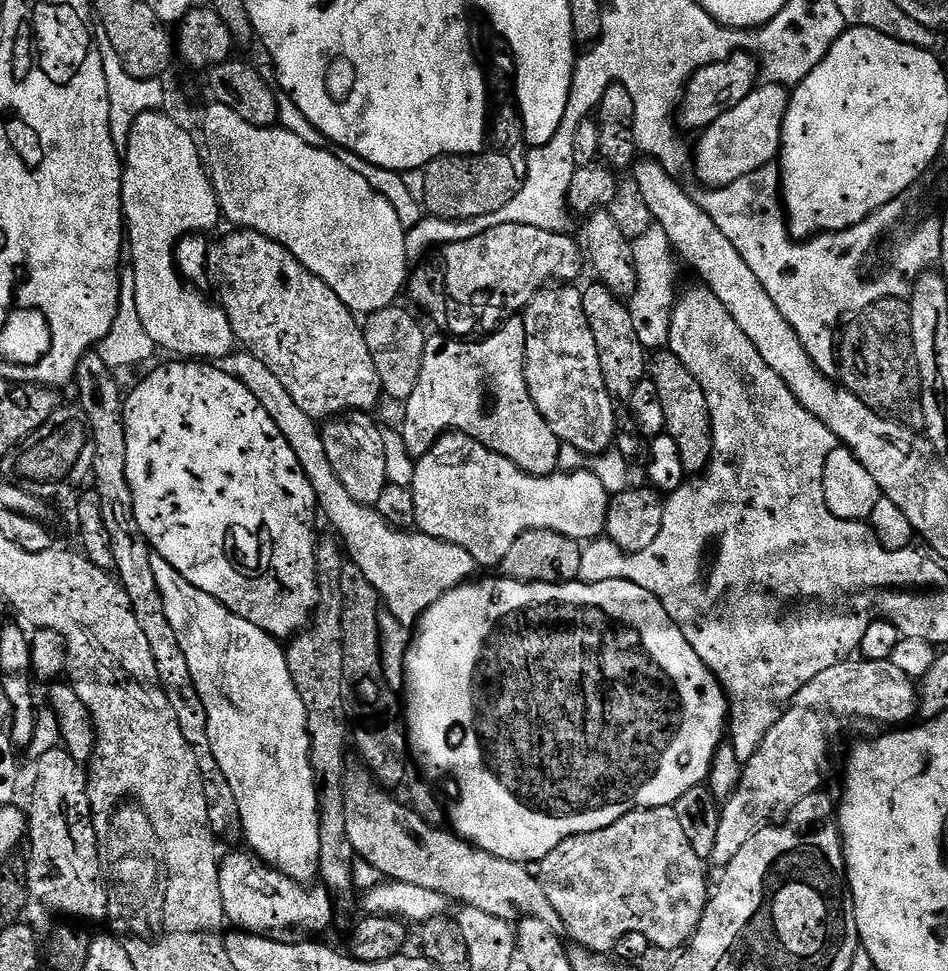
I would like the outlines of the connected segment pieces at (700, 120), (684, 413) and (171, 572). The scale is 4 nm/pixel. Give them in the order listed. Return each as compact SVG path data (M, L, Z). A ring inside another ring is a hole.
M733 52L724 60L702 66L684 85L684 91L678 101L679 127L696 128L695 130L709 128L715 120L722 118L722 114L726 114L726 110L738 106L738 102L746 99L757 84L758 60L751 52Z
M667 350L651 353L650 378L654 386L658 386L658 394L662 397L662 411L666 414L664 431L674 440L685 473L703 473L712 459L712 423L710 410L706 406L706 394L702 394L698 378L694 378L694 374L682 366L679 358Z
M153 555L152 565L154 566L154 578L158 578L158 590L162 594L162 606L166 606L166 618L170 618L170 626L174 626L174 630L178 634L178 646L182 646L182 654L186 658L190 678L194 682L196 692L200 696L200 704L204 708L204 722L208 725L210 750L214 754L222 774L226 774L226 782L230 782L230 790L234 790L234 799L238 802L238 814L242 814L243 839L248 840L247 847L264 863L279 870L283 876L288 876L302 885L307 885L317 879L320 871L318 866L318 802L314 790L316 775L310 762L312 743L308 737L306 706L302 706L302 698L294 686L294 678L290 678L287 651L282 647L281 641L277 637L266 634L266 630L254 626L254 622L246 622L246 618L238 618L238 614L234 614L229 608L222 606L222 602L210 598L210 594L198 590L198 586L190 586L190 582L186 582L186 578L182 578L182 574L178 574L178 570L174 570L174 566L170 566L170 562L166 562L166 558Z

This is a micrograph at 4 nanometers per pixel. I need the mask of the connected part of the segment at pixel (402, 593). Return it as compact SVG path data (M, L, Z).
M242 350L231 357L230 370L261 403L278 430L282 430L286 442L290 442L290 450L294 450L294 458L298 458L298 466L302 466L306 478L310 478L310 486L314 486L319 511L323 515L325 512L329 522L340 531L339 539L347 559L360 567L362 574L366 574L366 582L376 588L383 607L394 614L398 622L415 625L426 614L426 610L438 602L438 598L475 577L472 575L478 571L476 559L462 550L462 546L442 542L419 530L391 528L376 513L375 507L360 505L346 492L346 486L330 466L317 421L299 409L294 398L287 393L286 386L264 362Z

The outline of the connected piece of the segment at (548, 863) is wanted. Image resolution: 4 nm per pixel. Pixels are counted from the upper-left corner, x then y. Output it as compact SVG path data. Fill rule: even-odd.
M673 807L635 808L635 810L628 812L622 818L618 818L618 822L614 822L602 830L594 830L593 832L566 838L558 846L554 846L554 850L550 850L550 854L546 854L544 859L539 861L539 864L541 866L541 874L538 879L542 890L546 892L546 898L552 907L555 919L558 918L564 923L565 929L563 928L563 931L565 933L568 931L576 939L575 943L579 947L589 948L590 951L597 954L611 953L615 949L618 938L622 938L622 934L627 932L644 935L653 949L683 949L691 941L692 935L696 932L696 927L702 922L702 914L708 909L710 884L708 888L708 876L704 873L704 868L706 868L705 861L700 860L698 855L694 854L693 847L690 846L689 839L686 838L685 831L682 830L682 825L678 822L678 817Z

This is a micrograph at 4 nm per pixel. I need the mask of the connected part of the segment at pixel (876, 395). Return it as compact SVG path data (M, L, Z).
M882 299L855 313L847 323L843 325L844 333L838 336L839 383L866 402L870 410L885 416L887 420L902 424L905 428L923 429L920 371L914 354L907 303Z

